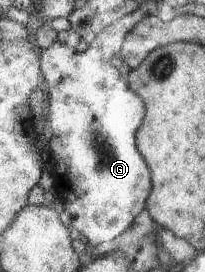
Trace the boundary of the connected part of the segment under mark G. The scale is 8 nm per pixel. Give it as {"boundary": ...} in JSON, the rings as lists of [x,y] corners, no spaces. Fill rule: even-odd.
{"boundary":[[[121,19],[115,25],[104,27],[89,44],[85,52],[75,51],[72,43],[53,42],[42,50],[41,69],[45,85],[46,133],[53,153],[51,173],[56,195],[63,199],[70,223],[89,241],[89,245],[113,242],[125,233],[130,223],[146,209],[147,197],[151,193],[149,167],[135,147],[135,131],[143,121],[143,101],[129,89],[126,77],[119,76],[115,68],[115,57],[129,29],[131,19]],[[117,23],[123,27],[117,29]]]}

